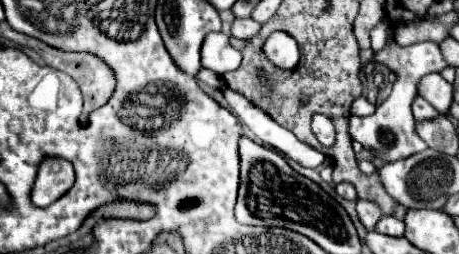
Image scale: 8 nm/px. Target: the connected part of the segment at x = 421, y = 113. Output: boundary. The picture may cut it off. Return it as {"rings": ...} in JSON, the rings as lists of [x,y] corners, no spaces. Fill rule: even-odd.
{"rings":[[[417,96],[417,100],[413,102],[413,116],[415,116],[415,120],[417,120],[417,122],[423,122],[423,120],[437,118],[437,116],[441,116],[441,114],[439,114],[431,104],[427,104],[427,100],[425,100],[425,98]]]}

